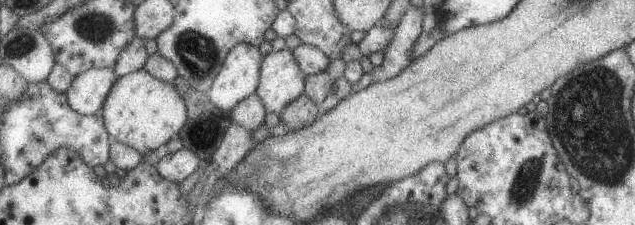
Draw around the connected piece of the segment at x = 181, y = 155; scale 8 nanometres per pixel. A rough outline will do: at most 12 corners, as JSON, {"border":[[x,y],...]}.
{"border":[[181,149],[157,163],[162,177],[176,183],[188,179],[200,157]]}

